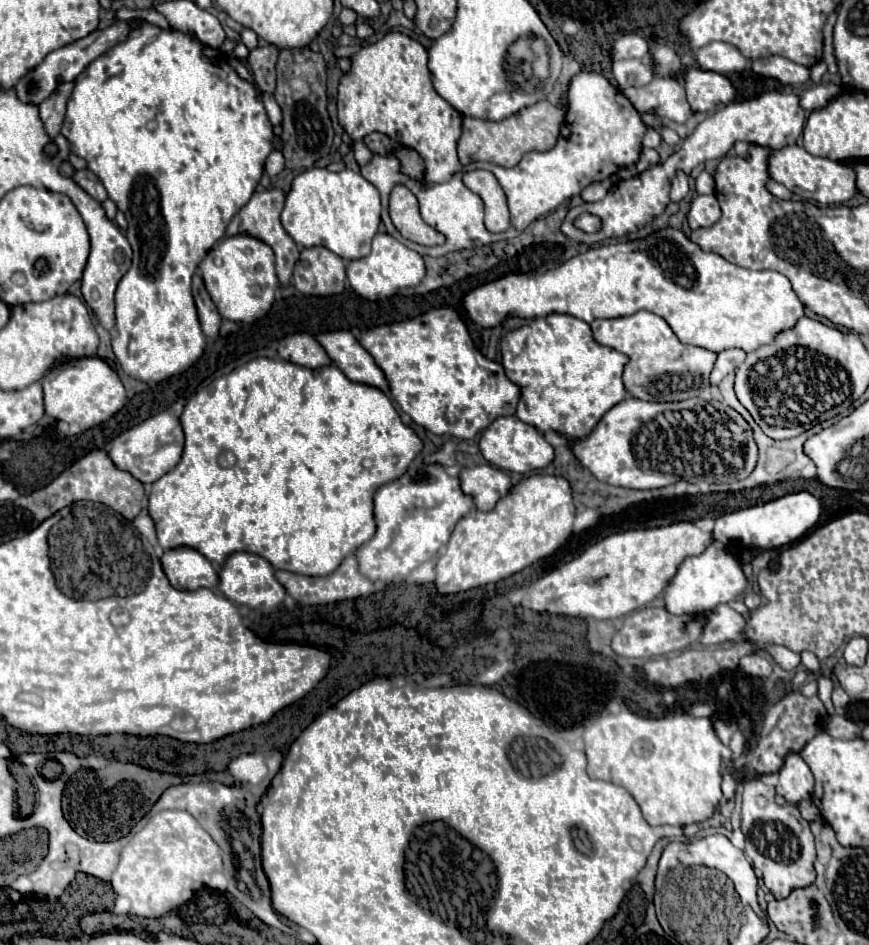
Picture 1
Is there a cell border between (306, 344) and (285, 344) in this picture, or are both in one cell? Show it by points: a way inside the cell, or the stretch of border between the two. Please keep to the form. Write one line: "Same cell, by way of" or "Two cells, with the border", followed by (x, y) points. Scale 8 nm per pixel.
Same cell, by way of (296, 340)

